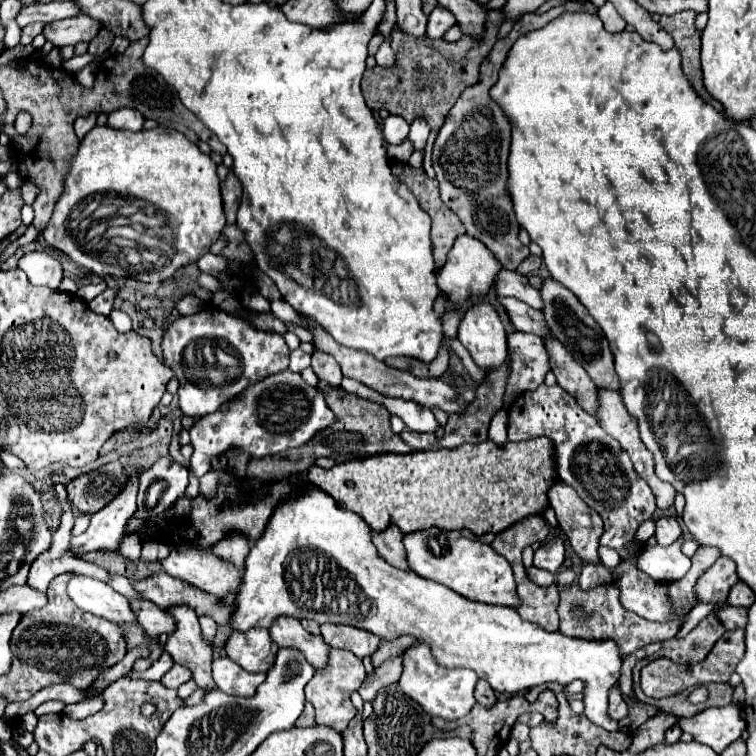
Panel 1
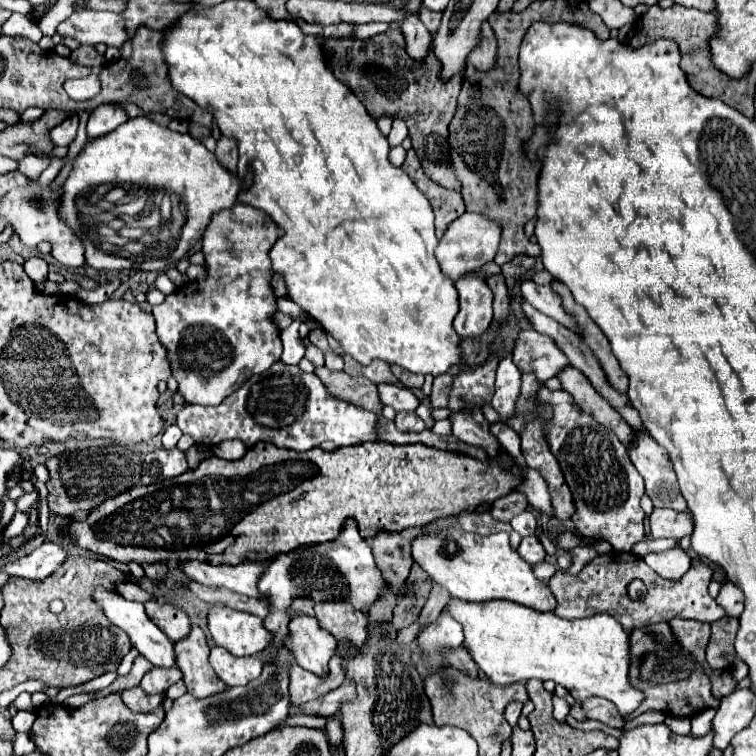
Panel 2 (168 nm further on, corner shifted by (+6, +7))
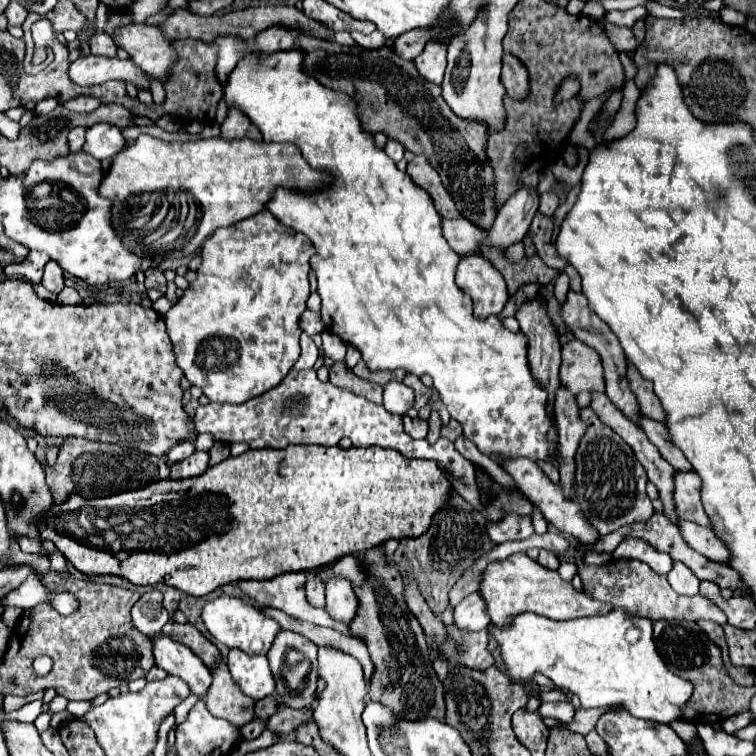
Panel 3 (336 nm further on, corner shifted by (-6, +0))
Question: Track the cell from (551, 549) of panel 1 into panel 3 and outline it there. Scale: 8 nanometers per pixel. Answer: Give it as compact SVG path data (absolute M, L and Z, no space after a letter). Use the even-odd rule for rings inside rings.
M532 548L532 550L528 550L526 552L532 560L536 560L538 564L542 564L544 568L550 568L550 570L556 570L558 568L558 556L554 554L554 552L550 552L550 550L540 550L540 548Z

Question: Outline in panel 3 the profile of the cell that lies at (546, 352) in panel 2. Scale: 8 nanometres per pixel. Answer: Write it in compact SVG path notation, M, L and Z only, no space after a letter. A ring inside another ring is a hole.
M570 340L562 344L560 380L562 380L562 386L572 394L578 394L584 390L604 392L602 362L596 350L592 350L580 340Z

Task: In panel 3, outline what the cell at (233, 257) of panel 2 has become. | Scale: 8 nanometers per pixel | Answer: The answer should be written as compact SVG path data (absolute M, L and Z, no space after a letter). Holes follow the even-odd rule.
M262 210L260 214L254 214L252 218L246 218L244 222L236 222L236 226L226 226L226 228L216 230L216 234L212 234L202 244L202 264L198 268L198 278L184 290L182 298L164 314L164 320L166 320L168 336L170 336L172 344L174 344L174 354L176 354L178 366L182 368L182 372L190 380L190 384L198 386L210 402L242 404L242 402L246 402L246 400L250 400L254 396L260 396L262 392L274 388L290 372L296 358L300 356L298 338L300 338L302 330L298 326L298 320L300 320L302 312L306 310L306 300L308 300L308 294L310 294L310 288L308 288L310 264L308 264L308 260L310 260L312 254L314 254L312 242L304 234L294 232L294 230L286 228L284 224L280 224L268 210Z

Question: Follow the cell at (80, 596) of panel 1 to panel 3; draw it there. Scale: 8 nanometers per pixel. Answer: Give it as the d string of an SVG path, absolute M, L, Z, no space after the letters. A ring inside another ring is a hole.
M164 632L154 634L150 640L156 666L172 676L182 678L190 686L190 690L202 698L212 682L204 662L188 646L174 642L172 638L164 636Z

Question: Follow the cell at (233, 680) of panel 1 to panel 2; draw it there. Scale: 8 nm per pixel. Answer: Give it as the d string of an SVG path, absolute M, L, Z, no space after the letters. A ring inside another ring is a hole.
M214 647L210 653L210 665L228 687L236 687L236 685L246 685L252 679L260 677L264 663L258 661L256 655L234 657L224 647Z

